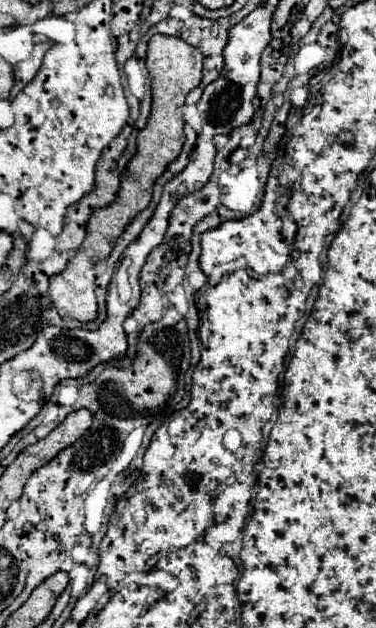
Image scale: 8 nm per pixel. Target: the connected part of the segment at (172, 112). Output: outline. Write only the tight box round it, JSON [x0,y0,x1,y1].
[49,34,203,322]

